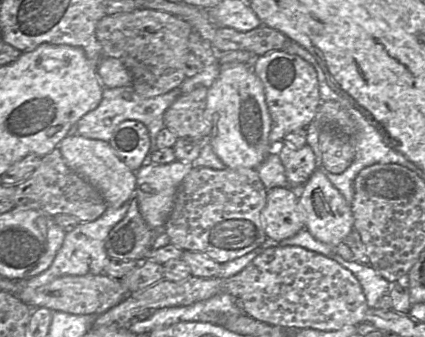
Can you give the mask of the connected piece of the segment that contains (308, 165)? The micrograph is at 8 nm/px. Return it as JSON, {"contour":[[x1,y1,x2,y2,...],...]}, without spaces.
{"contour":[[282,143,274,150,284,166,286,178,290,188,298,191,316,170,316,157,309,145,300,149,293,149]]}

